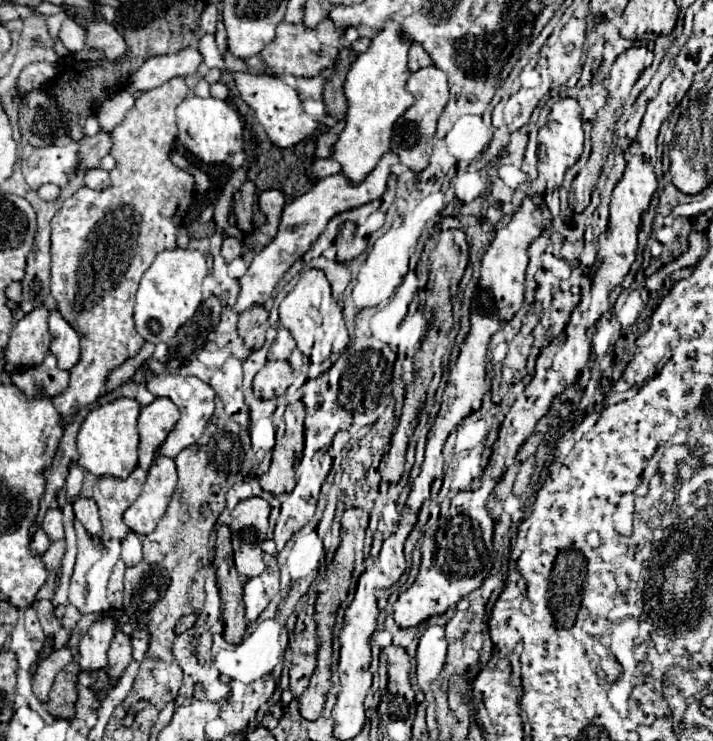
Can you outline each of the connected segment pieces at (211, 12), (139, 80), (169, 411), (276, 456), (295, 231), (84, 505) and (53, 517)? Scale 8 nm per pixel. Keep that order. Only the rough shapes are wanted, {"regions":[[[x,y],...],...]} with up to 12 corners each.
{"regions":[[[207,4],[201,12],[201,28],[215,34],[219,10]],[[195,48],[145,60],[127,88],[147,92],[201,64]],[[169,398],[139,416],[139,466],[149,470],[159,444],[179,420]],[[303,402],[289,404],[285,434],[259,478],[273,496],[295,488],[303,454]],[[387,152],[359,184],[341,172],[313,184],[281,216],[275,240],[239,280],[237,312],[265,304],[329,220],[383,196]],[[79,498],[73,510],[91,538],[99,538],[103,526],[95,500]],[[51,508],[41,524],[55,542],[65,536],[61,508]]]}

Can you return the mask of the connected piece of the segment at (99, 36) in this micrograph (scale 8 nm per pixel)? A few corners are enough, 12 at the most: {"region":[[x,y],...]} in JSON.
{"region":[[107,22],[87,28],[87,46],[109,62],[127,54],[123,36]]}

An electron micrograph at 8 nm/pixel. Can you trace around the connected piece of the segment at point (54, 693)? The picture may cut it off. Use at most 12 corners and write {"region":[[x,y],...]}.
{"region":[[73,660],[55,678],[47,710],[57,718],[75,716],[77,676]]}

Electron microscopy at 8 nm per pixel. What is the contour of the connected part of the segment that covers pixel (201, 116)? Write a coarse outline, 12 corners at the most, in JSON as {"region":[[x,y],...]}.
{"region":[[219,98],[177,106],[179,142],[207,164],[243,148],[243,120]]}

